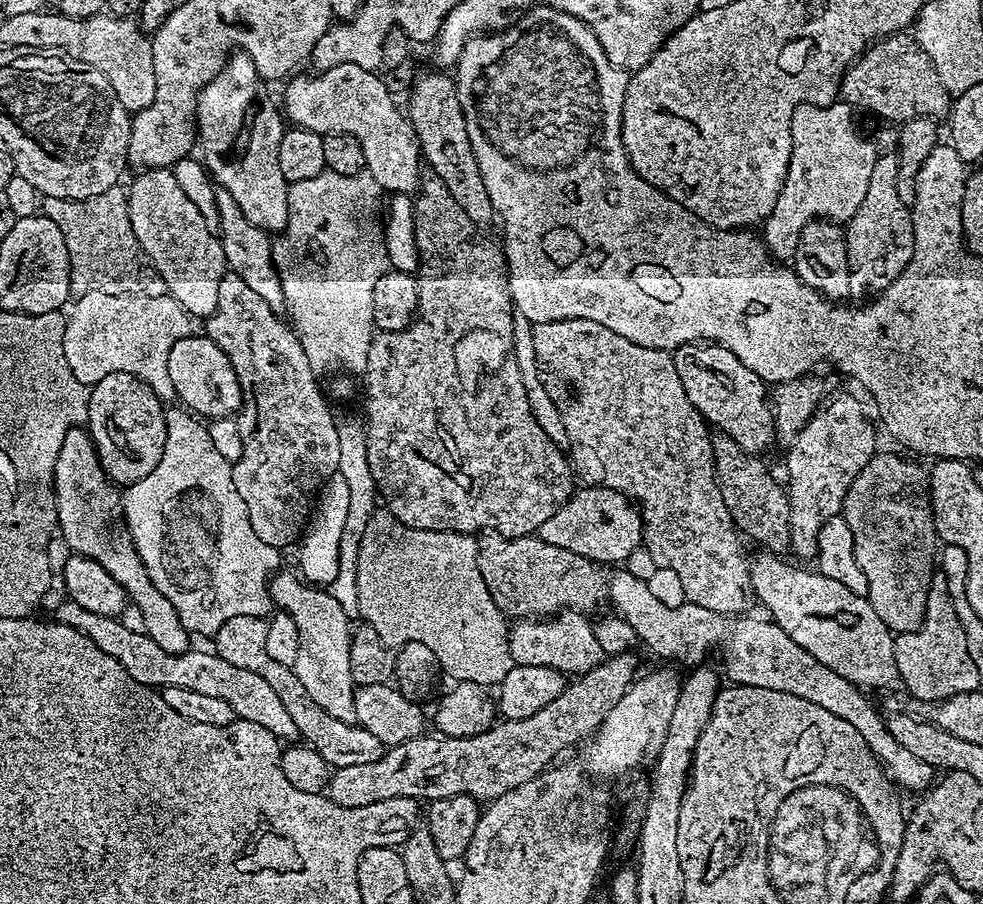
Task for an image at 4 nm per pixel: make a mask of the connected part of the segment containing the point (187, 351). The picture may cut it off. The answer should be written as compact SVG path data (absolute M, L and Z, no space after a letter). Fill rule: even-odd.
M193 334L174 342L174 350L170 350L170 382L174 382L176 400L185 409L191 410L200 418L235 417L244 403L244 392L240 389L240 379L224 351L217 346L207 334Z

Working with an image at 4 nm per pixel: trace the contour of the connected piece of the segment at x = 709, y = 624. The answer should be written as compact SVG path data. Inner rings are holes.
M635 571L616 572L607 577L606 596L610 602L612 599L616 607L613 609L618 615L633 628L637 641L644 643L654 655L661 656L664 659L661 661L676 659L677 665L700 666L705 663L704 655L720 644L724 651L722 672L727 679L728 676L732 679L729 681L733 685L782 690L782 694L794 694L798 698L806 698L806 702L814 702L814 706L822 706L822 710L830 710L830 714L842 718L842 722L850 722L850 726L862 734L862 742L866 742L868 749L901 789L904 787L923 793L929 787L928 779L934 776L933 769L896 741L894 734L890 734L885 717L880 717L875 706L864 697L867 695L842 678L842 674L830 670L830 666L822 666L818 658L802 650L802 646L798 646L798 642L794 642L782 626L773 624L768 618L744 620L748 618L723 616L714 610L706 610L706 606L687 602L667 604L652 593L652 586L649 581L638 578Z

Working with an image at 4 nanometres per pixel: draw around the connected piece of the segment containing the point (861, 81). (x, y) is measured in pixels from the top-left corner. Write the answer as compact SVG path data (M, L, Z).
M907 31L885 36L869 46L848 68L840 84L840 96L849 105L858 104L884 120L893 120L896 126L914 118L936 120L947 117L953 102L934 62L919 45L915 35Z

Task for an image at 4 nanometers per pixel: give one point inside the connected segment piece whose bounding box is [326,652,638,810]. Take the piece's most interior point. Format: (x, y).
(484, 766)

